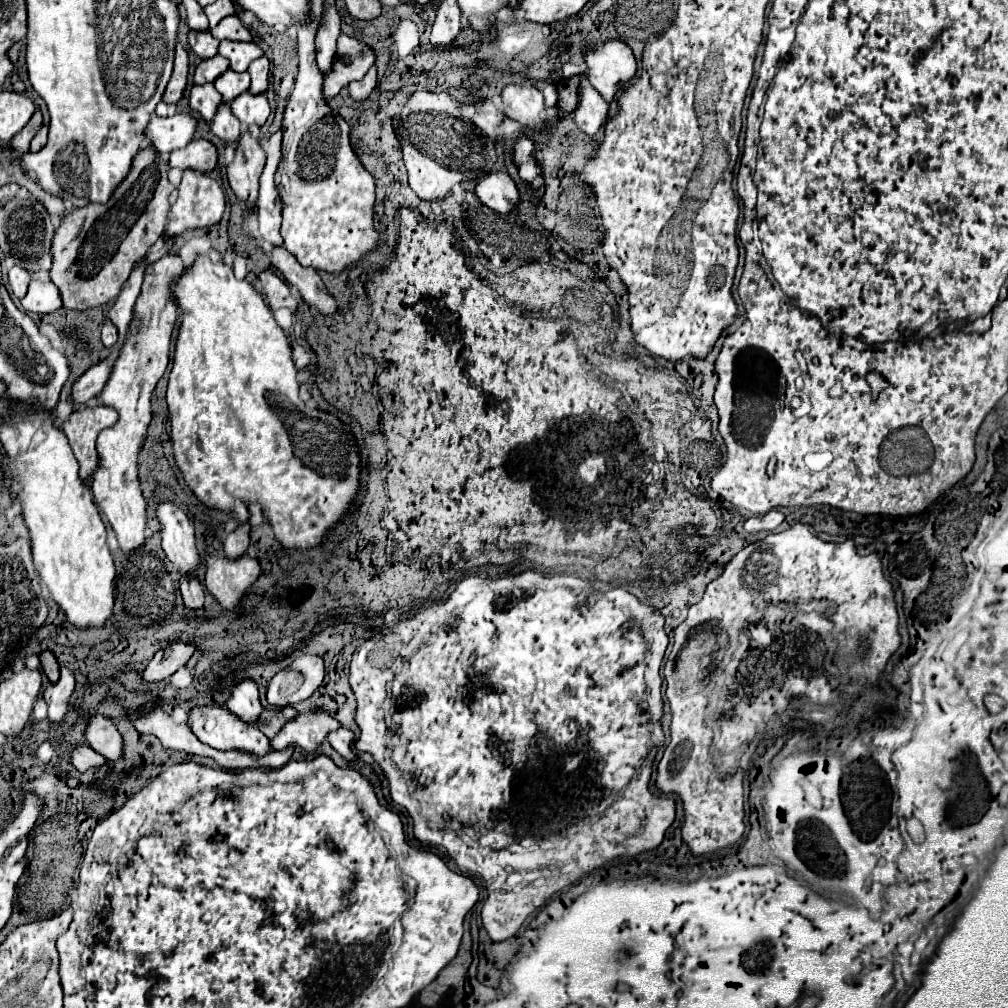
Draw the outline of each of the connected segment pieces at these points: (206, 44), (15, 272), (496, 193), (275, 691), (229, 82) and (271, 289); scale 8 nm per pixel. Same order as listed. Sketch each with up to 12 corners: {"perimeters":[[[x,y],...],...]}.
{"perimeters":[[[189,30],[189,46],[199,58],[217,54],[211,30]],[[19,266],[9,270],[9,284],[17,298],[23,298],[31,274]],[[493,172],[475,188],[479,200],[505,216],[521,194],[507,172]],[[299,656],[277,672],[271,706],[307,700],[323,682],[323,660]],[[229,68],[215,80],[225,102],[249,88],[249,72]],[[261,272],[267,304],[271,310],[297,310],[285,280],[273,272]]]}

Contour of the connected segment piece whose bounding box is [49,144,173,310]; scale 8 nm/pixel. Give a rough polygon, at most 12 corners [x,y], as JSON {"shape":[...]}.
{"shape":[[149,144],[109,204],[63,216],[49,276],[65,308],[117,298],[173,192]]}

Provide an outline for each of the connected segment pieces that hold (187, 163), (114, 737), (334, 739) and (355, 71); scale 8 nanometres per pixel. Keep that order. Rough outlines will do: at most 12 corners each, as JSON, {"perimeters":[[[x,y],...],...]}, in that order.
{"perimeters":[[[193,140],[171,152],[169,164],[211,172],[217,148],[209,140]],[[109,718],[89,720],[87,742],[111,762],[125,756],[123,736]],[[339,728],[329,734],[329,744],[349,762],[353,752],[355,734]],[[341,34],[325,98],[361,80],[375,66],[375,52]]]}

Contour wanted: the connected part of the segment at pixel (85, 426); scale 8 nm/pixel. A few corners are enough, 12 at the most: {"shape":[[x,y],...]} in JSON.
{"shape":[[111,406],[75,410],[61,424],[83,480],[99,468],[97,434],[115,426]]}

